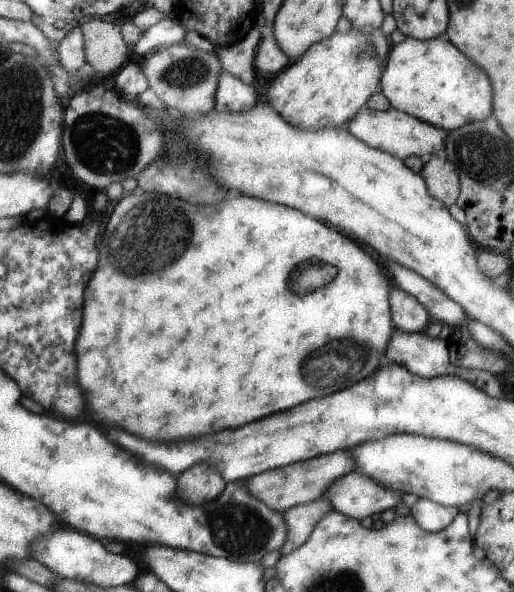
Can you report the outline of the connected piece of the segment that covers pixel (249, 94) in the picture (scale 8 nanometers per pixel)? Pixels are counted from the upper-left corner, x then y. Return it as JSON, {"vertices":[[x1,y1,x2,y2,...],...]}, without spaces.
{"vertices":[[223,70,220,74,219,84,216,90,217,110,219,112,241,112,249,110,257,102,257,94,253,86,245,84,236,76]]}

